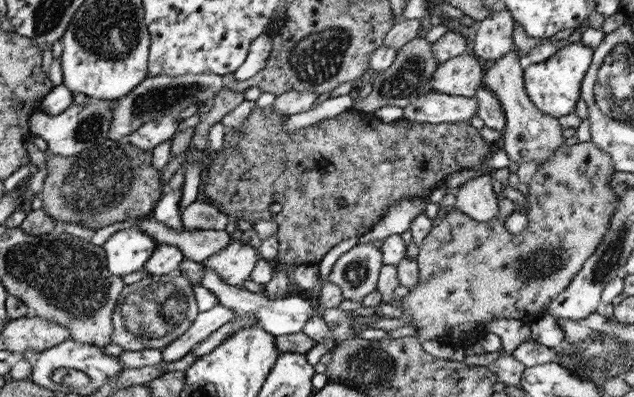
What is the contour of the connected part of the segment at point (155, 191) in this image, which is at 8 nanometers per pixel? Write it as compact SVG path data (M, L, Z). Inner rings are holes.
M122 137L118 140L107 138L100 145L73 156L49 154L44 188L38 196L43 202L41 208L56 221L78 223L82 227L97 230L113 223L121 224L128 219L152 215L162 195L161 170L153 163L153 151L137 149L126 137Z

